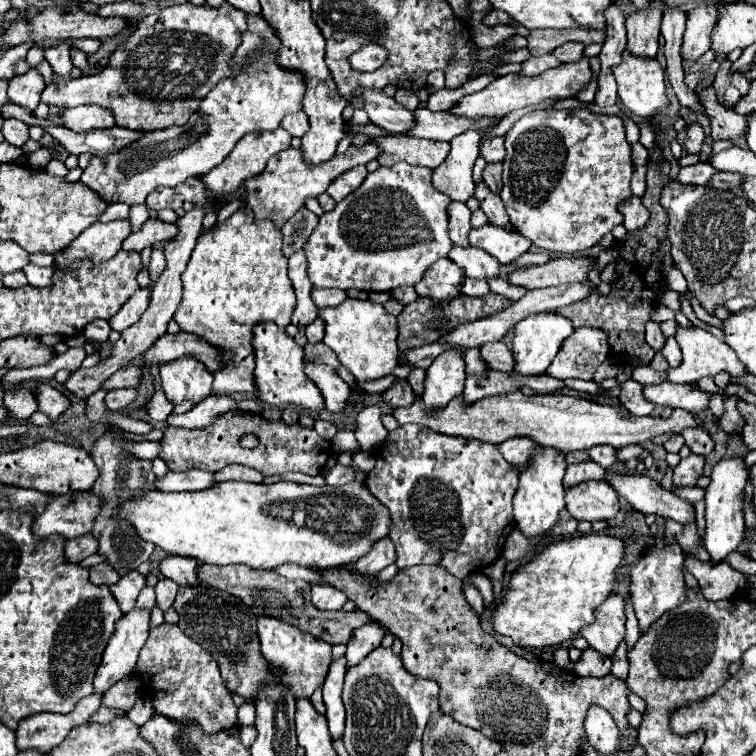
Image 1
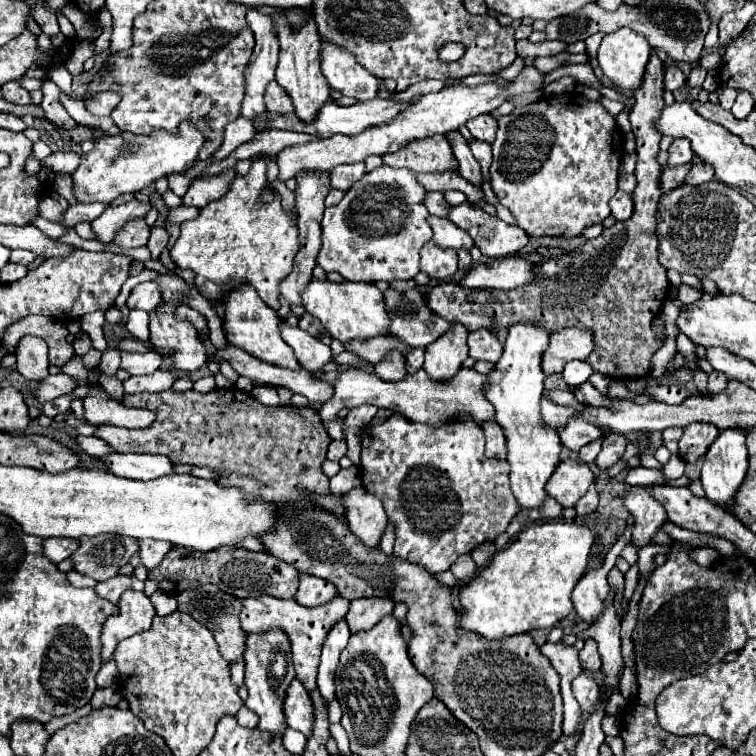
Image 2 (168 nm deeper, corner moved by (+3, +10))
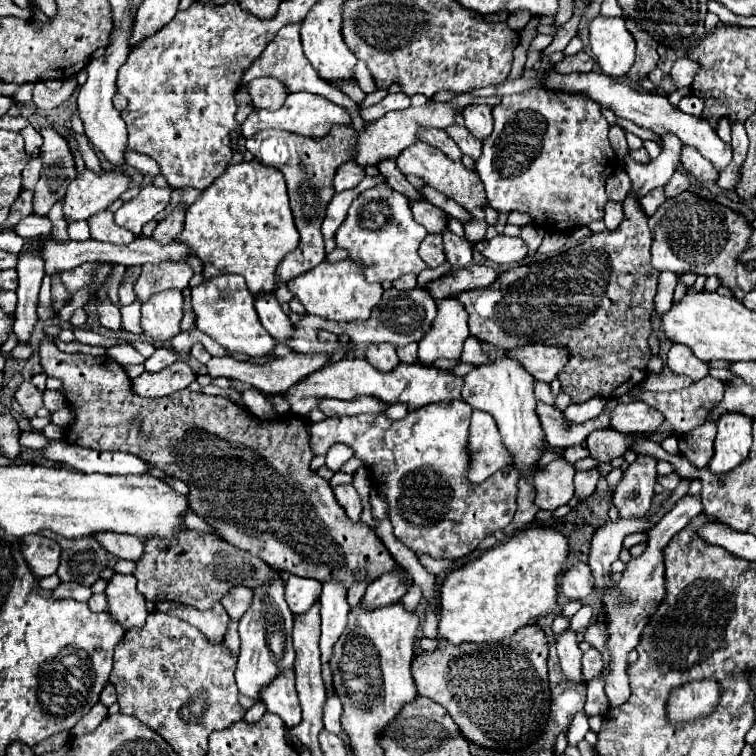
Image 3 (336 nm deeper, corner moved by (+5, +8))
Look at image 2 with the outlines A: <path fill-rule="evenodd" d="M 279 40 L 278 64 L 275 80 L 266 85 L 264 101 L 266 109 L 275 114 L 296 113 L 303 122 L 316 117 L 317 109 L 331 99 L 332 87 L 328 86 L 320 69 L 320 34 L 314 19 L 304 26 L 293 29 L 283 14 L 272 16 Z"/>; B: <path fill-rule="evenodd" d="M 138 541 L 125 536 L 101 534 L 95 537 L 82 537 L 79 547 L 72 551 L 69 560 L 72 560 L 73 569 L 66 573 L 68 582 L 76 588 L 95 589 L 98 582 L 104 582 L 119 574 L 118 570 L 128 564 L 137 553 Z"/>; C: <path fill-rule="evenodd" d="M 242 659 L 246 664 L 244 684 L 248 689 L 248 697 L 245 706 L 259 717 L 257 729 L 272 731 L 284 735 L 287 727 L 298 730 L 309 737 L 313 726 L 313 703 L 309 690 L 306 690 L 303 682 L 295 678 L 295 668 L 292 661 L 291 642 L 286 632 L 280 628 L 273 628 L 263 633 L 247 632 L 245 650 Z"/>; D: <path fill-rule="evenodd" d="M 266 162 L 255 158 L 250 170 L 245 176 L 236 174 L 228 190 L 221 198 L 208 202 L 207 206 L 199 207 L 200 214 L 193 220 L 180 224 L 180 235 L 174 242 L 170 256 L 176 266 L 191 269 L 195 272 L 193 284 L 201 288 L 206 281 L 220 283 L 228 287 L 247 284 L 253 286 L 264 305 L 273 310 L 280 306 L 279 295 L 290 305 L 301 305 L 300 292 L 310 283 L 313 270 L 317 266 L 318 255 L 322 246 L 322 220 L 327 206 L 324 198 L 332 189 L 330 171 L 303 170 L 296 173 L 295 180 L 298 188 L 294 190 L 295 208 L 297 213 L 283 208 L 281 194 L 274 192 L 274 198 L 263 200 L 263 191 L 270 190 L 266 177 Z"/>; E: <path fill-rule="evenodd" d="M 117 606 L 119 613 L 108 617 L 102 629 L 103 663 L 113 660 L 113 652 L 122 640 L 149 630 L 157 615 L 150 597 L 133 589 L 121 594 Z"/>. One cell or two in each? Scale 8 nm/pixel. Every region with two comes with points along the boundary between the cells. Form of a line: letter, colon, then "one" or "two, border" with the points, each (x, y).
A: two, border (275, 78), (275, 81), (291, 100), (292, 109), (295, 112)
B: two, border (72, 569), (91, 576), (97, 582)
C: two, border (294, 676), (285, 689), (282, 705), (284, 720), (287, 726)
D: two, border (296, 214), (299, 246), (293, 256), (291, 269), (278, 284), (280, 294)
E: one

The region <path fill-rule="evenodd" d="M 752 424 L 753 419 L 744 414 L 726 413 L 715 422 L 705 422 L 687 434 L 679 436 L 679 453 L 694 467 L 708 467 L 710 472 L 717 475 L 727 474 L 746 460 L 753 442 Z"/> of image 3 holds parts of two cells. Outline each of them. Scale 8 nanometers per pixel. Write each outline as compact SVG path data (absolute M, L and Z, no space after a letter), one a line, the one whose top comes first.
M726 413L715 423L714 455L707 467L712 473L724 475L746 460L753 442L753 419L744 414Z
M705 422L678 437L679 453L681 456L685 456L694 467L707 467L714 455L716 436L716 423Z

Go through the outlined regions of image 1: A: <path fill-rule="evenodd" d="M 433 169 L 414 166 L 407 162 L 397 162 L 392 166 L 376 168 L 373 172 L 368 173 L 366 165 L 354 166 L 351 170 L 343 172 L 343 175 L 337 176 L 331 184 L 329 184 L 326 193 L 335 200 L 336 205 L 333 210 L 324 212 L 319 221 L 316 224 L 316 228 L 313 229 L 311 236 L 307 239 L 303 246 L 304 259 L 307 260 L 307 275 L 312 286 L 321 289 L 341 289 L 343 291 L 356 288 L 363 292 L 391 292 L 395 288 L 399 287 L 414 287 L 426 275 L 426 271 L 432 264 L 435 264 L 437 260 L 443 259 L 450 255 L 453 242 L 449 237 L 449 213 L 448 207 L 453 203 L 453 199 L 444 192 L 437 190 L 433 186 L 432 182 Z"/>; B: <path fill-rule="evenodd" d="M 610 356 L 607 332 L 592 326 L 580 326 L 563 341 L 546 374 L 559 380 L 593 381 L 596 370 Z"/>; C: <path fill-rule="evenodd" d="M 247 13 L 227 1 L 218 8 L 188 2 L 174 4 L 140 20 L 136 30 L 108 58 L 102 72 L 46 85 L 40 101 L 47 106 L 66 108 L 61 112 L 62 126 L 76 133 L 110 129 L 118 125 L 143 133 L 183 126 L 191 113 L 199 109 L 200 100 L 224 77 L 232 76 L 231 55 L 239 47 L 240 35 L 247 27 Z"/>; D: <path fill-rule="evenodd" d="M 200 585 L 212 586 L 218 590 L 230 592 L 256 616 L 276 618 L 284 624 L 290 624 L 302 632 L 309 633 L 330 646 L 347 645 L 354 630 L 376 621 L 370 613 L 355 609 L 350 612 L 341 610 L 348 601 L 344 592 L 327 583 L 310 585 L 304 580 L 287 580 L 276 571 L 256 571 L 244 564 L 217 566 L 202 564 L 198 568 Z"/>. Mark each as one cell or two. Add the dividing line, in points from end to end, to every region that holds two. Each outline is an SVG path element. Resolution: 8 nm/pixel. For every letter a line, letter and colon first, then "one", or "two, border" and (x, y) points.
A: two, border (367, 172), (362, 182), (336, 203)
B: one
C: two, border (66, 109), (82, 104), (96, 104), (104, 107), (112, 115), (116, 124)
D: two, border (310, 585), (310, 600), (317, 607), (321, 609), (340, 609)

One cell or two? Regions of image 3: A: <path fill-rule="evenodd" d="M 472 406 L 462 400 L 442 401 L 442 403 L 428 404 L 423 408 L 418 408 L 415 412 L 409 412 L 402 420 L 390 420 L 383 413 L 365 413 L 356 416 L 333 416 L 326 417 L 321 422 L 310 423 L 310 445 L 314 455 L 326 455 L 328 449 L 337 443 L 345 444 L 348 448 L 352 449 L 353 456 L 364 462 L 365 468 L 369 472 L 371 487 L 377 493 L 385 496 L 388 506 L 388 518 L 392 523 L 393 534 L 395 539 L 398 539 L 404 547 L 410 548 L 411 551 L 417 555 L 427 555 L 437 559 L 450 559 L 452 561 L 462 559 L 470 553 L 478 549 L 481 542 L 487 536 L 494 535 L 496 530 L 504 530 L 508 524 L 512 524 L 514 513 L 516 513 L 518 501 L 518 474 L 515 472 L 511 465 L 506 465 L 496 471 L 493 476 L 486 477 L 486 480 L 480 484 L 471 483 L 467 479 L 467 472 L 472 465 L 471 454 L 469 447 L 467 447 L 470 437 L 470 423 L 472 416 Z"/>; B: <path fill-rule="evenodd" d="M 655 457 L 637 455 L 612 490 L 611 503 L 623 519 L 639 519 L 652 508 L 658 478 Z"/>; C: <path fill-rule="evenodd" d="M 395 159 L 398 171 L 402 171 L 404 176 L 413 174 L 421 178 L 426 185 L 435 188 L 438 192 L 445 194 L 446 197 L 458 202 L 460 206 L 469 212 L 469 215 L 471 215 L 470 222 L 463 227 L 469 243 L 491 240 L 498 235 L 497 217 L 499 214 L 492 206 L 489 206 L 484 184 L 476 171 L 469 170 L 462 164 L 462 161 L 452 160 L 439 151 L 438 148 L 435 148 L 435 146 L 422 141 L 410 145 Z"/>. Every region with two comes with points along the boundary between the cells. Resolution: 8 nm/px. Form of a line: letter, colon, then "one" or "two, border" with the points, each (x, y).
A: one
B: one
C: two, border (487, 204), (482, 207), (483, 219), (486, 222), (484, 239)

